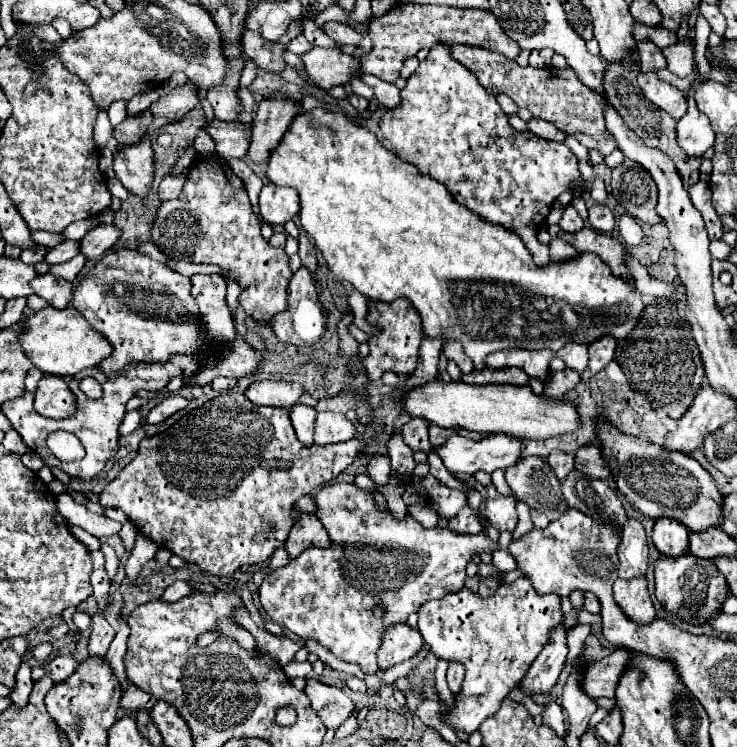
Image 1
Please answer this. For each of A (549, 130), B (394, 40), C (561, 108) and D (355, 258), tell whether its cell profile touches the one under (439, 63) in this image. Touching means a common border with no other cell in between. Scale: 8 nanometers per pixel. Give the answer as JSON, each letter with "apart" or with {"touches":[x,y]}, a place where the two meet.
{"A":{"touches":[545,138]},"B":{"touches":[439,42]},"C":{"touches":[470,72]},"D":{"touches":[468,209]}}

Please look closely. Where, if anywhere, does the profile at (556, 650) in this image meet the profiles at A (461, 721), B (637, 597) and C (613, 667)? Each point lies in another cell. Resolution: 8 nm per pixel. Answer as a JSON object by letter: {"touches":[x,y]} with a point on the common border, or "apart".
{"A":{"touches":[540,652]},"B":"apart","C":"apart"}

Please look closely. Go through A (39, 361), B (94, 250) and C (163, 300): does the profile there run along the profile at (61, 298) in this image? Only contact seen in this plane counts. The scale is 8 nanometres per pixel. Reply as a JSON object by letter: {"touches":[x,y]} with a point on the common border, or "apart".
{"A":{"touches":[57,308]},"B":"apart","C":{"touches":[71,297]}}

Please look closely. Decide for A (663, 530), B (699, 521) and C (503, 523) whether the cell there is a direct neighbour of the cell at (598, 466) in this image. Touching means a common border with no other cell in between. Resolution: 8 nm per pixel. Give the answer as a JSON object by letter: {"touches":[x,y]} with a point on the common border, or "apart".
{"A":"apart","B":{"touches":[603,459]},"C":"apart"}

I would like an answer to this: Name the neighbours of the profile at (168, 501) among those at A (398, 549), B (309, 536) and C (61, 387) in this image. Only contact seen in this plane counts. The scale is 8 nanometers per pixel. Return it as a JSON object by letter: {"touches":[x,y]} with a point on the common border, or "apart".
{"A":{"touches":[323,485]},"B":{"touches":[289,530]},"C":"apart"}

